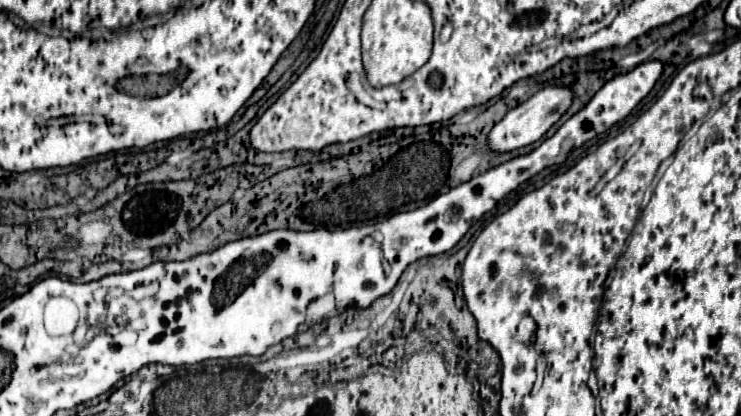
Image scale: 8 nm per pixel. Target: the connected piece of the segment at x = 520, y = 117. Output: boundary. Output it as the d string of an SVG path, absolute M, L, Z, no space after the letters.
M547 86L547 88L539 90L527 102L509 110L505 114L505 118L493 126L493 130L489 132L489 150L497 152L497 154L505 154L505 152L513 152L517 148L537 142L567 112L571 102L573 102L573 92L569 88Z

